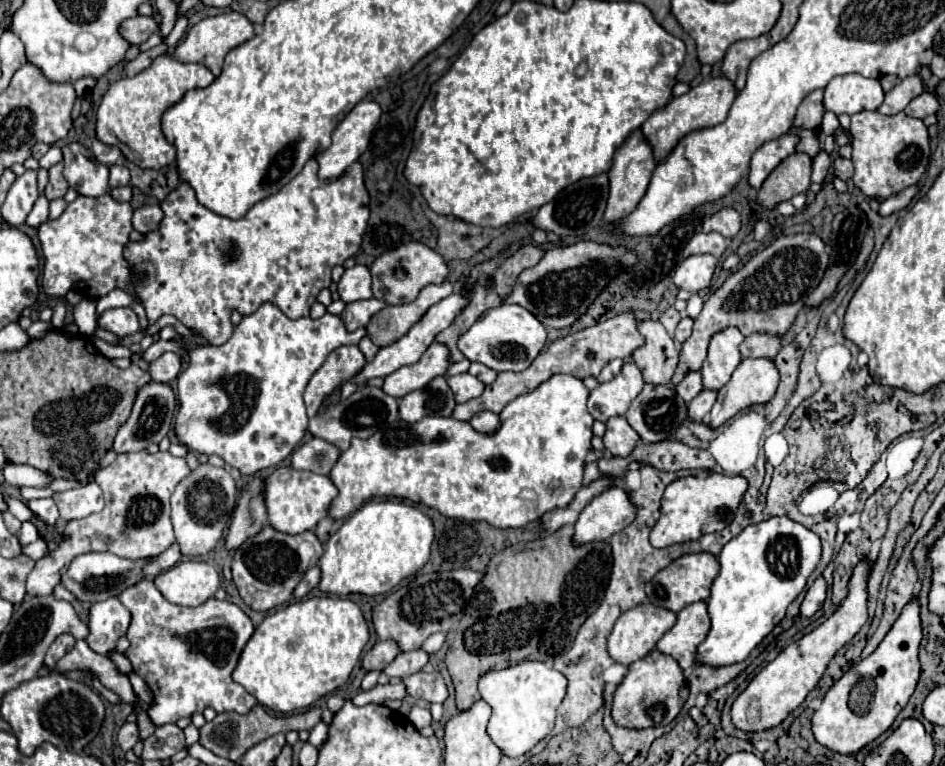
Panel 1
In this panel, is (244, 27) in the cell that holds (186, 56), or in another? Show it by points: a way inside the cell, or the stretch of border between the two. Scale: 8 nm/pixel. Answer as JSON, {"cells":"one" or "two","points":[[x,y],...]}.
{"cells":"one","points":[[218,40]]}

